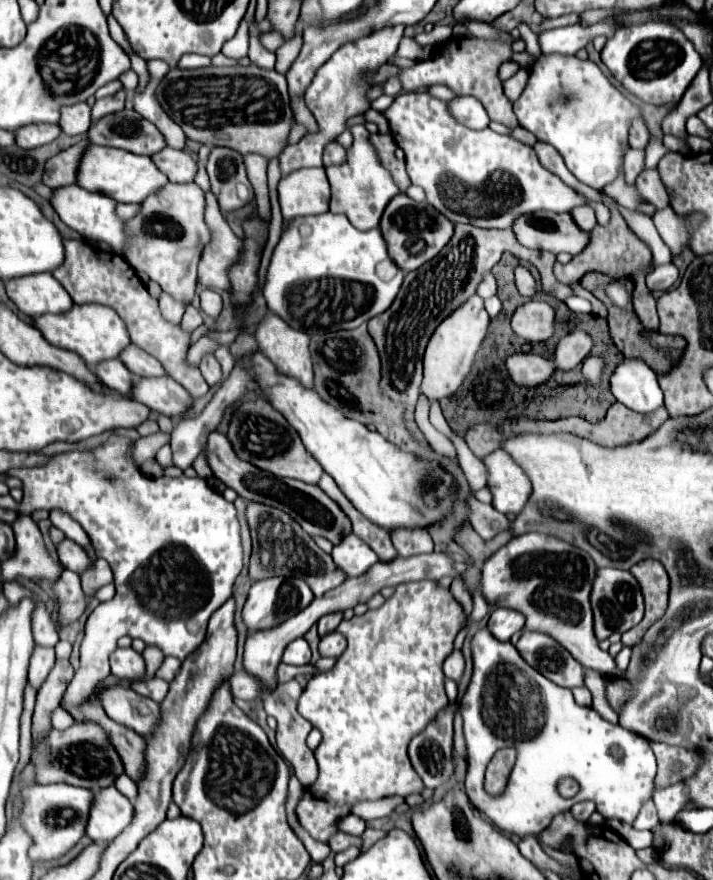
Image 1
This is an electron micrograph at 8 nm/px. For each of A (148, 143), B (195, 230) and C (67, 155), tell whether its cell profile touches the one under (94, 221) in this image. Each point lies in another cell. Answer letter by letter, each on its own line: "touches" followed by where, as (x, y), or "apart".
A: apart
B: touches (125, 237)
C: touches (64, 186)

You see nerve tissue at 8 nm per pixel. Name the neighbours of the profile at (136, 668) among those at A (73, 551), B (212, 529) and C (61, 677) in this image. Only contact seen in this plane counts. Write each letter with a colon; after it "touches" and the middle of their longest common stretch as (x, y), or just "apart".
A: apart
B: touches (109, 660)
C: apart

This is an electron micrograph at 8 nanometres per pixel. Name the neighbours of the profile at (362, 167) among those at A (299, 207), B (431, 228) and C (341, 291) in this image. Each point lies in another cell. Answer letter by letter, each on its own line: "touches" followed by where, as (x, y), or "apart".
A: touches (329, 189)
B: touches (385, 207)
C: touches (350, 221)

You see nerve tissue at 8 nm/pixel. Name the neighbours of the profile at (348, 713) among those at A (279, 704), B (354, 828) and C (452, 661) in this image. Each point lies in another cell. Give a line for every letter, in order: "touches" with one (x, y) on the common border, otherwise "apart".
A: touches (300, 713)
B: touches (340, 820)
C: touches (442, 664)

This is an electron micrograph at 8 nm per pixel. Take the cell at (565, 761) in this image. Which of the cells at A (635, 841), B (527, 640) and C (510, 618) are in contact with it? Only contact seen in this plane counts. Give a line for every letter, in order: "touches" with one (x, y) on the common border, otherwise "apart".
A: touches (619, 820)
B: touches (539, 671)
C: touches (494, 636)

